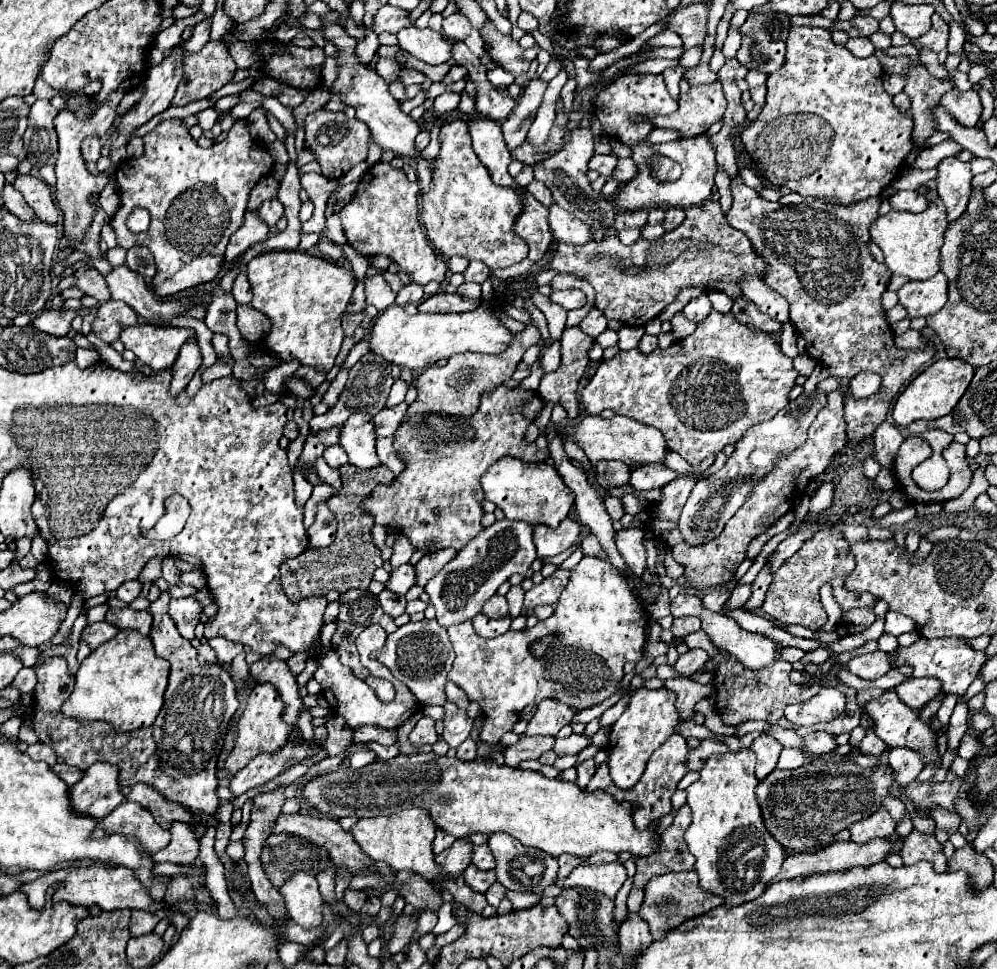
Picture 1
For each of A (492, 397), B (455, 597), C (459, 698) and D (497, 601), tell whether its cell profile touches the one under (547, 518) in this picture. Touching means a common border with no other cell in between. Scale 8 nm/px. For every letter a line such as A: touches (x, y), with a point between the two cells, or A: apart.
A: touches (499, 460)
B: touches (519, 520)
C: apart
D: apart

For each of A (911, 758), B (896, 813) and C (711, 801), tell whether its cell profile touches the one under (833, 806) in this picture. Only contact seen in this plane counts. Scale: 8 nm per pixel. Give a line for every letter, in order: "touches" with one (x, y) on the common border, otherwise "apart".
A: touches (894, 770)
B: touches (884, 798)
C: touches (762, 819)

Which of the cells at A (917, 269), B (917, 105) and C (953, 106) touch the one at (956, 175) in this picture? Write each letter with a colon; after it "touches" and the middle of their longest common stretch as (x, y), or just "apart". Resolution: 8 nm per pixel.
A: touches (944, 208)
B: apart
C: apart

